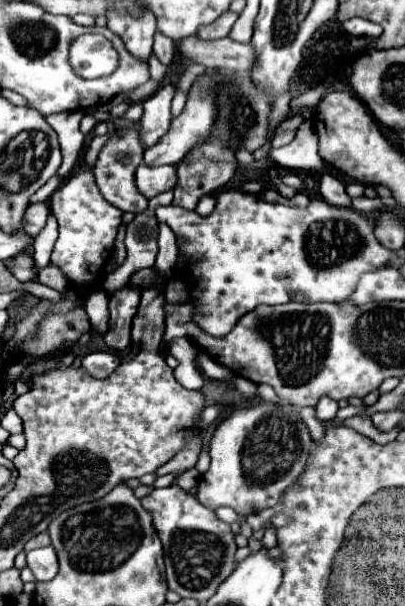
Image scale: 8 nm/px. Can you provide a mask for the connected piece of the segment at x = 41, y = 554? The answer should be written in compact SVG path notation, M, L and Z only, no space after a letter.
M45 546L45 548L37 548L37 550L27 552L27 566L31 568L33 576L41 582L53 578L59 570L53 546Z

